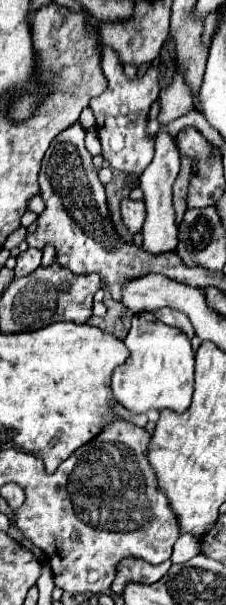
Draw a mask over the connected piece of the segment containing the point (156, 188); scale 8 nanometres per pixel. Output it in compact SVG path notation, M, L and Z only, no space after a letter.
M159 131L155 139L155 157L139 179L139 187L143 191L143 203L147 207L147 219L143 225L143 249L153 255L175 251L177 247L177 223L171 203L171 187L179 173L179 153L175 149L177 147L173 137L167 131Z

